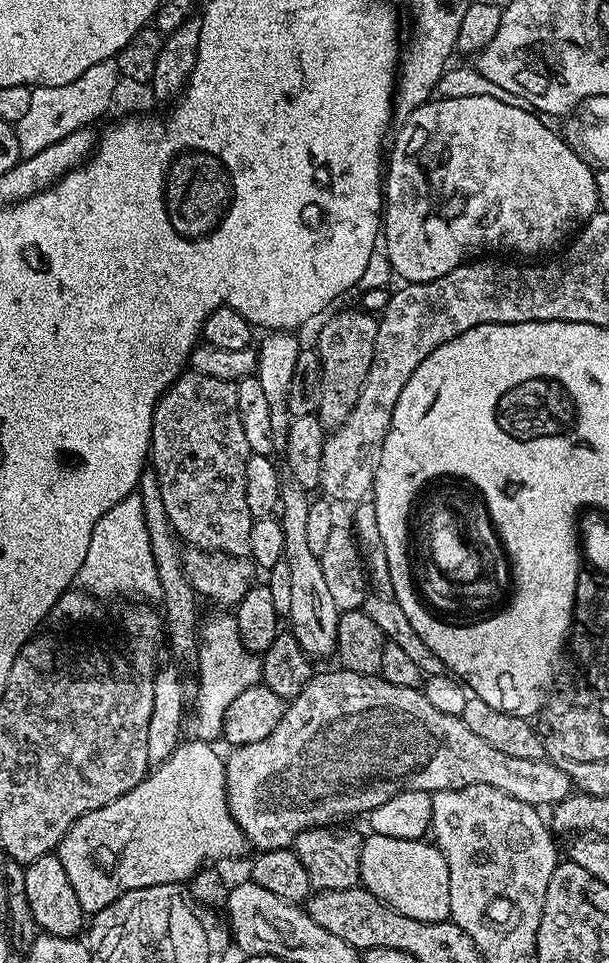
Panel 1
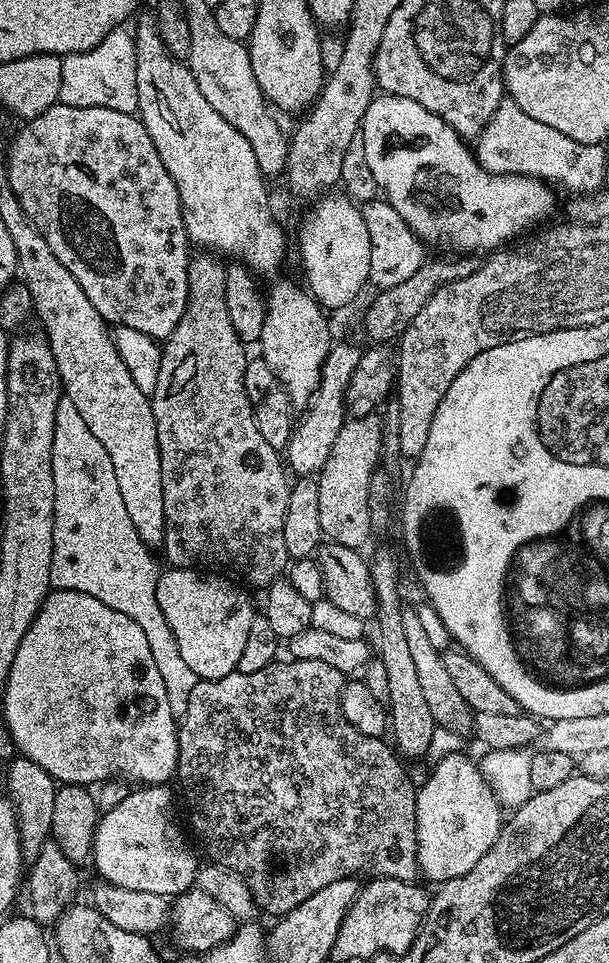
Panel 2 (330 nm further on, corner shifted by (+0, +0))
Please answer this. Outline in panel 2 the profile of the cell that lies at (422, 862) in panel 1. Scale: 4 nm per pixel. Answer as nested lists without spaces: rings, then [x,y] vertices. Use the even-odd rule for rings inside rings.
[[[444,756],[436,764],[436,773],[416,793],[416,821],[418,822],[418,862],[421,873],[435,882],[458,878],[494,846],[502,827],[502,805],[490,786],[482,778],[479,767],[464,756]]]

